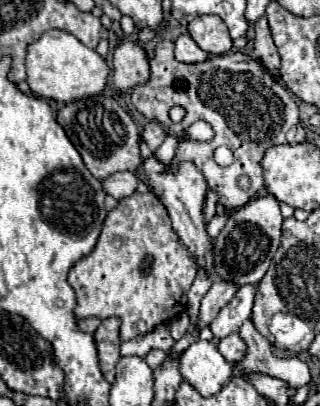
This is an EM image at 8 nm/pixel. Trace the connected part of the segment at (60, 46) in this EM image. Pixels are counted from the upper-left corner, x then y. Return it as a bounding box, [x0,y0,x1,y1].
[26,29,108,101]

